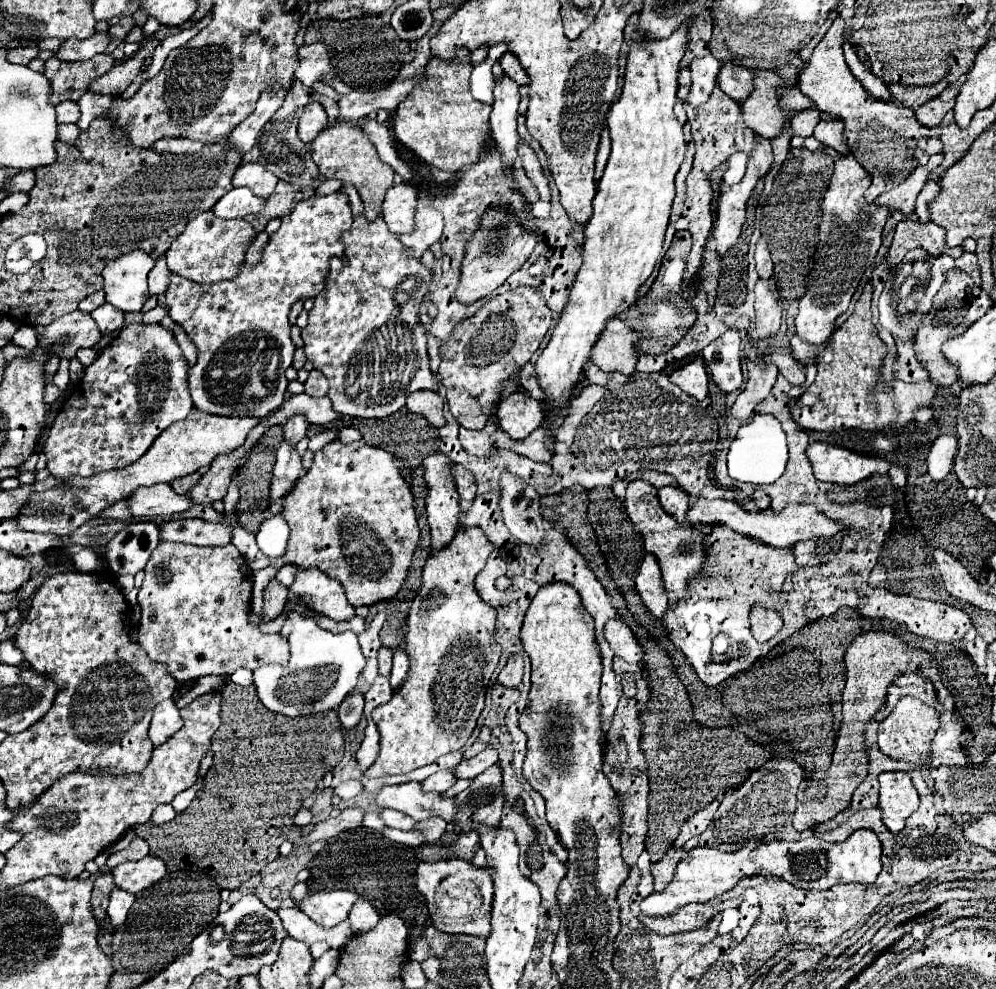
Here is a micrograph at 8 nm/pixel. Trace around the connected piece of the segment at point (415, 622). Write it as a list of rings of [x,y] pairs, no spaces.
[[[471,527],[467,531],[457,531],[449,547],[429,555],[423,567],[421,589],[413,599],[407,617],[405,651],[411,667],[405,683],[393,693],[393,697],[385,705],[373,709],[373,721],[381,733],[381,751],[375,763],[367,769],[367,777],[399,775],[429,765],[437,757],[461,749],[473,733],[483,709],[487,685],[501,655],[501,647],[493,637],[497,619],[495,609],[485,603],[475,589],[475,577],[485,567],[491,551],[493,543],[485,537],[485,533],[479,527]]]

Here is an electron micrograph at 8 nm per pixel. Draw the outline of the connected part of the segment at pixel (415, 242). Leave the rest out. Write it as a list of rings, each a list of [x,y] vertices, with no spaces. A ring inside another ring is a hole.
[[[419,199],[417,215],[415,215],[415,231],[409,235],[401,235],[401,243],[413,249],[413,255],[421,257],[435,241],[439,241],[443,231],[443,217],[435,211],[427,199]]]

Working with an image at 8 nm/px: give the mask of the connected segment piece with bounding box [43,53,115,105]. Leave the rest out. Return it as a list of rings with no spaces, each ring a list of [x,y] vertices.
[[[107,53],[95,55],[93,59],[87,59],[87,61],[77,61],[77,63],[65,63],[51,57],[43,69],[43,75],[51,83],[49,103],[57,105],[67,99],[77,101],[87,91],[89,79],[103,75],[113,65],[115,65],[115,59]]]

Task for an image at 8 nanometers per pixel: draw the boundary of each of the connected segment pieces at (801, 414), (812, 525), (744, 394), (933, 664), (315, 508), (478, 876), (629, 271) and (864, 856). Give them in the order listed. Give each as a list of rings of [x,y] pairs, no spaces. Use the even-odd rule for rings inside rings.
[[[867,285],[861,293],[861,297],[855,303],[853,313],[849,319],[835,329],[835,333],[829,337],[825,349],[817,357],[817,377],[815,381],[805,389],[805,393],[795,401],[791,413],[793,419],[803,427],[803,429],[813,429],[813,431],[843,431],[849,427],[857,429],[889,429],[889,423],[895,421],[895,407],[893,401],[889,401],[889,395],[877,395],[877,379],[881,371],[881,359],[885,355],[885,343],[879,339],[875,325],[871,323],[871,285]],[[877,401],[881,405],[879,411],[871,409],[867,403]]]
[[[701,497],[689,507],[685,519],[693,525],[725,523],[733,531],[761,539],[761,541],[765,541],[773,547],[789,547],[789,545],[795,545],[797,541],[805,541],[805,539],[811,539],[811,537],[833,537],[835,533],[843,531],[839,523],[817,513],[817,509],[813,505],[791,505],[791,507],[785,507],[781,513],[773,513],[771,509],[751,513],[751,511],[745,511],[739,505],[739,501],[735,501],[735,499],[731,501],[731,499],[705,499],[705,497]]]
[[[747,361],[747,383],[731,407],[733,417],[745,421],[753,413],[755,405],[761,403],[769,395],[777,373],[779,371],[777,371],[775,363]]]
[[[867,631],[853,639],[845,653],[845,665],[847,665],[847,679],[845,689],[841,695],[841,725],[837,733],[853,733],[855,729],[851,725],[865,725],[871,721],[871,717],[877,713],[881,703],[887,695],[887,685],[891,685],[897,675],[901,673],[921,673],[927,677],[939,693],[939,667],[937,661],[923,649],[913,649],[911,645],[903,643],[899,637],[887,631]]]
[[[339,441],[327,443],[321,451],[315,453],[311,469],[295,483],[295,487],[293,487],[293,489],[289,491],[289,495],[285,497],[285,509],[281,511],[281,515],[285,517],[287,525],[291,527],[291,537],[289,537],[289,543],[287,543],[287,553],[283,555],[283,561],[285,561],[285,563],[301,565],[301,567],[317,567],[317,569],[323,571],[327,577],[337,579],[337,581],[345,587],[345,593],[347,593],[349,603],[355,605],[355,607],[359,607],[359,605],[371,605],[371,603],[385,601],[385,599],[393,599],[393,597],[397,595],[401,583],[403,583],[405,577],[407,577],[407,569],[411,567],[411,555],[413,555],[413,551],[415,551],[415,547],[417,547],[417,541],[419,541],[419,527],[417,527],[417,517],[415,517],[415,509],[413,509],[411,489],[407,487],[405,479],[401,477],[401,471],[399,471],[399,467],[395,465],[391,453],[387,453],[385,449],[379,449],[379,447],[371,447],[371,445],[363,443],[363,441],[349,443],[349,445],[343,445],[343,443],[339,443]]]
[[[463,859],[445,861],[421,861],[415,871],[415,887],[425,897],[429,917],[433,925],[443,933],[469,933],[487,937],[489,935],[489,907],[493,901],[493,881],[487,869],[475,867]]]
[[[687,23],[667,39],[631,45],[621,97],[609,111],[607,127],[611,135],[611,155],[605,173],[597,183],[593,215],[583,231],[583,265],[575,275],[563,315],[535,365],[537,379],[547,393],[547,403],[559,417],[565,415],[569,395],[577,385],[581,371],[585,371],[589,351],[597,341],[599,331],[611,317],[635,303],[639,287],[651,275],[663,249],[675,197],[673,181],[685,157],[681,123],[673,115],[679,61],[685,53],[685,45]]]
[[[857,829],[841,843],[827,843],[819,837],[801,841],[767,841],[757,849],[739,849],[723,853],[719,849],[695,847],[687,851],[673,875],[673,881],[661,891],[641,901],[641,913],[663,917],[677,913],[687,903],[711,901],[731,889],[747,875],[777,875],[799,889],[831,889],[837,883],[873,883],[881,871],[881,843],[871,829]]]

